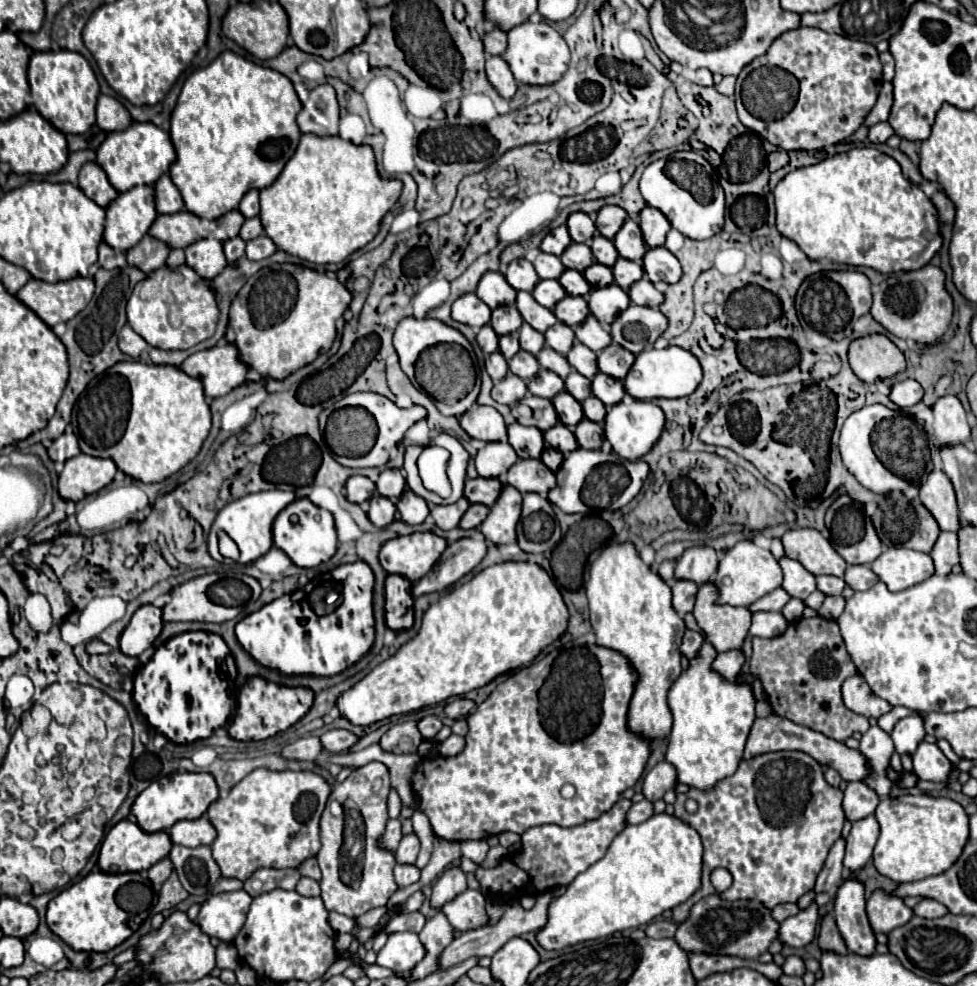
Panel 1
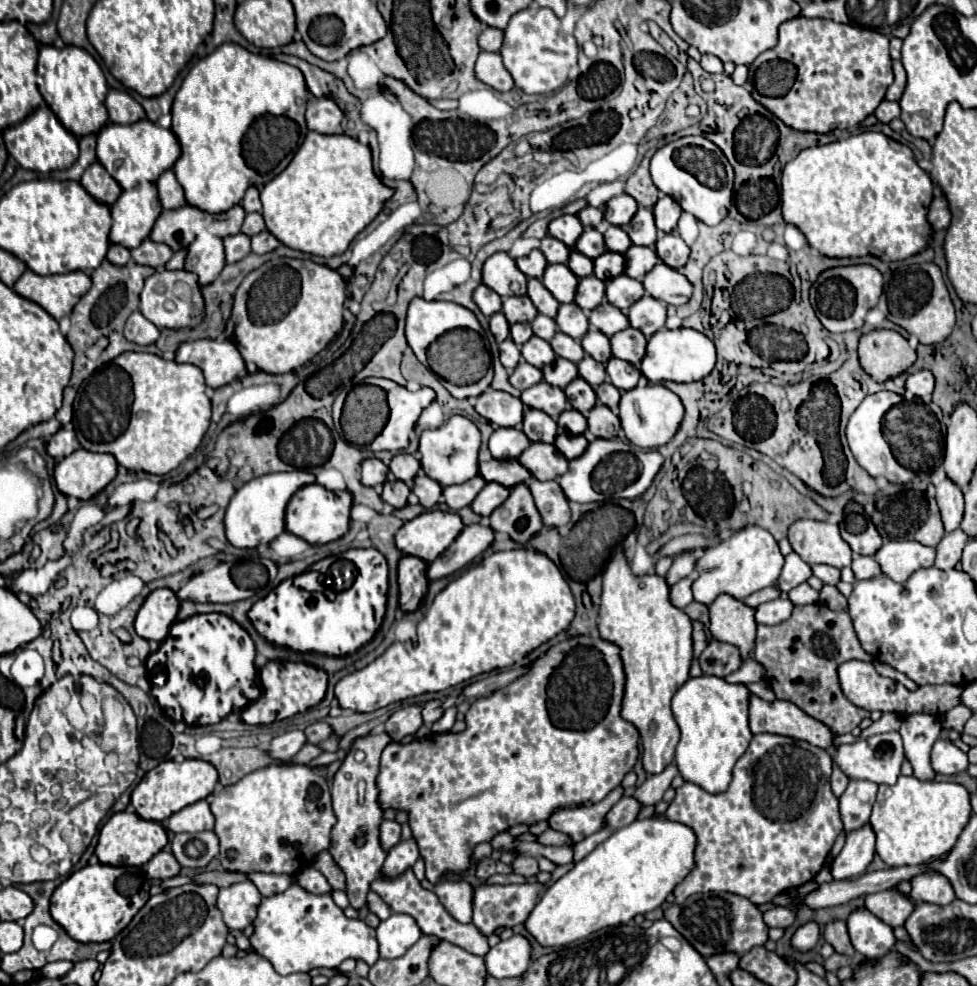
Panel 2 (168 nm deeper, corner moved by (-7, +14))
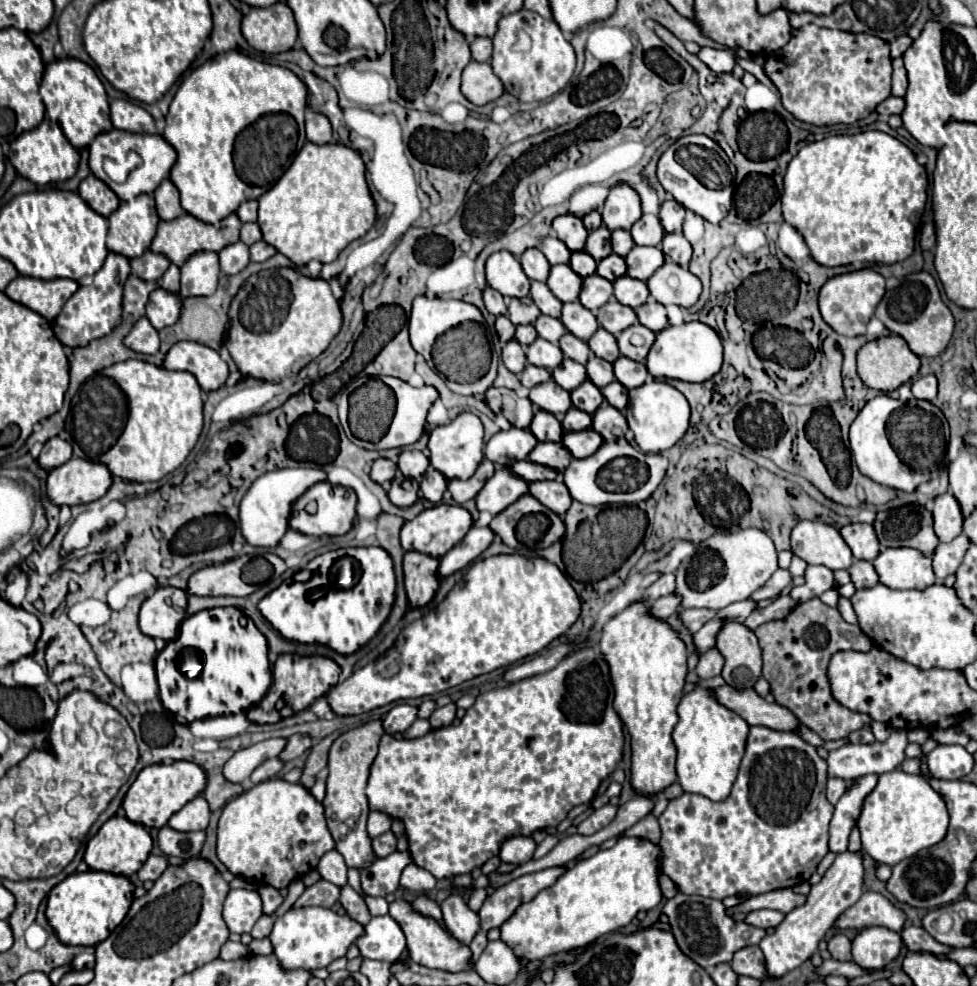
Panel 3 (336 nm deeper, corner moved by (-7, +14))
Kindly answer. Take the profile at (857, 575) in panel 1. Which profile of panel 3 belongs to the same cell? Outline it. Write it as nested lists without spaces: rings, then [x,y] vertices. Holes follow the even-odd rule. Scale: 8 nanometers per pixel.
[[[853,560],[849,574],[851,574],[851,582],[855,584],[857,590],[859,588],[871,588],[879,582],[879,576],[877,576],[873,564],[867,560]]]

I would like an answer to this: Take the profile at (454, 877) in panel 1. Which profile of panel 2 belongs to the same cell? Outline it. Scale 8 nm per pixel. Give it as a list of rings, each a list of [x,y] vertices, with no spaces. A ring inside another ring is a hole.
[[[459,880],[459,882],[441,882],[433,888],[433,892],[439,896],[441,904],[445,906],[445,910],[461,924],[469,924],[471,922],[471,912],[473,912],[473,888]]]

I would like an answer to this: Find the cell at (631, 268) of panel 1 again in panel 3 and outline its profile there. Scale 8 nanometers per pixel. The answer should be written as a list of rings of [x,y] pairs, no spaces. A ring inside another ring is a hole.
[[[633,246],[631,252],[627,254],[625,262],[627,262],[627,276],[645,282],[665,262],[665,256],[663,256],[661,248]]]

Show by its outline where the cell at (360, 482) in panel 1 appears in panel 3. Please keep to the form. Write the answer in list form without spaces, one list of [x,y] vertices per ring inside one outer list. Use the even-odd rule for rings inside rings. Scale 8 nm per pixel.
[[[379,458],[379,460],[375,460],[375,462],[373,462],[369,476],[371,476],[371,480],[373,480],[373,482],[377,482],[377,484],[383,484],[383,486],[385,486],[387,482],[391,482],[391,480],[393,480],[395,472],[397,472],[397,466],[395,466],[391,460],[387,460],[387,458]]]

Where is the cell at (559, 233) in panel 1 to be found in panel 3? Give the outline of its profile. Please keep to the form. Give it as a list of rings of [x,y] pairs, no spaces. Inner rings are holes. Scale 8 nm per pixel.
[[[557,216],[553,220],[553,232],[557,234],[559,240],[565,242],[565,246],[571,250],[571,252],[577,252],[577,250],[583,250],[585,246],[585,238],[587,238],[587,230],[581,222],[581,218],[577,216]]]

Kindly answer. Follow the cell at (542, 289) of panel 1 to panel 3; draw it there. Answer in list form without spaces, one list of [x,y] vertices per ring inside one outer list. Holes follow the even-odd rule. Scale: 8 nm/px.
[[[557,264],[551,266],[547,286],[561,302],[575,302],[581,292],[581,276],[569,264]]]

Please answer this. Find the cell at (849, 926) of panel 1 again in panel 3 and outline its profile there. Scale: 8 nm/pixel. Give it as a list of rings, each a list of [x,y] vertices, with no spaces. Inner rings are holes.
[[[869,926],[853,940],[853,960],[867,970],[881,970],[901,952],[901,936],[883,926]]]

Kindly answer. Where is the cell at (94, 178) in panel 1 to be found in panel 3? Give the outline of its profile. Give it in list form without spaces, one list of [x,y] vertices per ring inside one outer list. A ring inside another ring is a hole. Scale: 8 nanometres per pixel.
[[[89,174],[81,184],[79,184],[79,196],[101,216],[109,216],[117,206],[119,198],[117,194],[97,176]]]

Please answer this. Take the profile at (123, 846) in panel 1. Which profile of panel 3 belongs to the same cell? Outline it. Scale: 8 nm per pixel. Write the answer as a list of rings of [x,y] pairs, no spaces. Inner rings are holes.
[[[113,816],[87,842],[85,862],[89,864],[91,870],[103,870],[103,872],[111,872],[111,874],[131,876],[145,864],[151,848],[153,848],[153,838],[143,824],[135,824],[135,822],[127,820],[125,816]]]

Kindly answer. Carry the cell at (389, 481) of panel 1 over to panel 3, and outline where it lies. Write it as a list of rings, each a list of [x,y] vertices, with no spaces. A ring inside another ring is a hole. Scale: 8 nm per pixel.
[[[403,450],[403,452],[399,454],[397,466],[399,466],[399,470],[401,470],[403,476],[419,482],[419,476],[423,476],[423,472],[427,470],[429,460],[427,460],[427,456],[423,456],[423,454],[417,452],[417,450]]]

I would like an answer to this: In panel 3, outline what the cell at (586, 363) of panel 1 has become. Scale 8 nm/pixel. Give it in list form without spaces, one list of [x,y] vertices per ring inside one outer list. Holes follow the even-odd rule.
[[[597,328],[597,332],[589,338],[587,344],[595,356],[599,356],[607,362],[615,362],[619,358],[619,348],[617,348],[615,336],[611,332],[607,332],[605,328]]]

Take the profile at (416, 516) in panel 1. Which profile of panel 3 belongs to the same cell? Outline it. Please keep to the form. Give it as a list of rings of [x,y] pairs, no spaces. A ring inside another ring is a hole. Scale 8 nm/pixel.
[[[427,468],[427,472],[421,478],[421,494],[425,500],[439,504],[439,500],[443,498],[443,492],[447,490],[447,478],[441,472],[435,472],[435,468]]]

